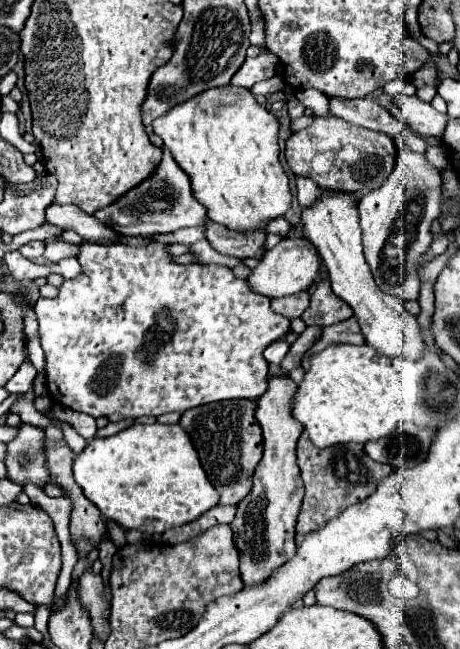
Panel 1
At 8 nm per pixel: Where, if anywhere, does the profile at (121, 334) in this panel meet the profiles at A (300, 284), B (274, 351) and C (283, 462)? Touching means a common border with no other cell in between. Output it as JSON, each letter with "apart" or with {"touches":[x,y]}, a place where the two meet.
{"A":{"touches":[257,292]},"B":{"touches":[265,349]},"C":{"touches":[265,391]}}

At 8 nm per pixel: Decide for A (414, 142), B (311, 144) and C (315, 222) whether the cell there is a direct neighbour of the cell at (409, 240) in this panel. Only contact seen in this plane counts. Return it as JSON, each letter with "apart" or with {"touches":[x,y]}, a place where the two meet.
{"A":{"touches":[410,148]},"B":{"touches":[392,168]},"C":{"touches":[365,259]}}

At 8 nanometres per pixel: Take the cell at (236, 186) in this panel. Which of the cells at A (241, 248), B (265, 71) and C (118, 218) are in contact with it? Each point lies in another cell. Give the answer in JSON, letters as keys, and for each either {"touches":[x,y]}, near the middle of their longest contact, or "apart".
{"A":{"touches":[232,228]},"B":{"touches":[239,85]},"C":{"touches":[189,180]}}

